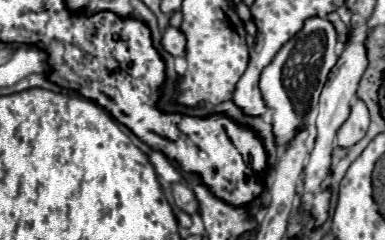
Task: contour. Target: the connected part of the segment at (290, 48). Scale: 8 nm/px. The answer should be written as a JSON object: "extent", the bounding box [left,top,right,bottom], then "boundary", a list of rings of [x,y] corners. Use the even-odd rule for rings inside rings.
{"extent":[260,16,338,146],"boundary":[[[312,16],[304,22],[302,30],[292,36],[280,52],[274,56],[274,60],[262,70],[260,74],[260,92],[268,108],[274,110],[272,114],[272,132],[276,146],[288,146],[294,136],[308,126],[308,122],[314,122],[318,114],[318,98],[328,82],[330,70],[338,62],[336,54],[336,28],[328,18]]]}

